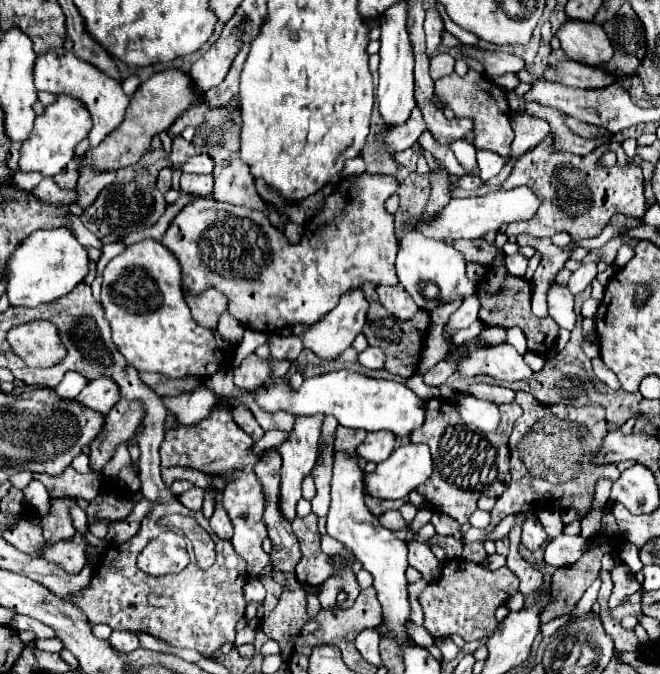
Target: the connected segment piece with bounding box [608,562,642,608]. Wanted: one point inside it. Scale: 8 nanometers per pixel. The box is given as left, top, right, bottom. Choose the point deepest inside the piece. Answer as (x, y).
(625, 583)

